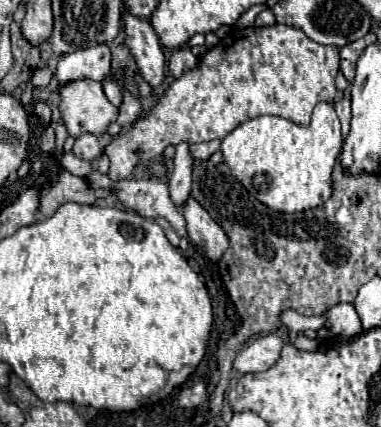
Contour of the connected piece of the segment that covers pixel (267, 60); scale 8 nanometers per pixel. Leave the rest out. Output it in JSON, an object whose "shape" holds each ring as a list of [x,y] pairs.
{"shape":[[[279,23],[271,27],[235,27],[199,57],[197,67],[175,79],[143,119],[107,143],[103,151],[111,161],[107,177],[111,181],[127,179],[135,165],[159,161],[169,145],[223,139],[239,123],[259,115],[277,115],[307,125],[317,103],[333,103],[337,71],[339,49],[307,39],[297,27]]]}

